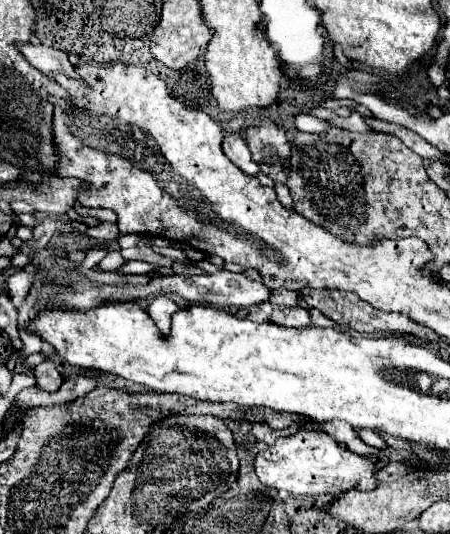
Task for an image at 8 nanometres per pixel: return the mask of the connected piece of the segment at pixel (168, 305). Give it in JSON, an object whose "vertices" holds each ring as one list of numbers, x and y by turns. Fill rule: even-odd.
{"vertices":[[157,296,147,310,149,310,149,316,155,320,161,336,169,336,171,316,179,310,179,306,175,304,175,300,171,300,169,296]]}

